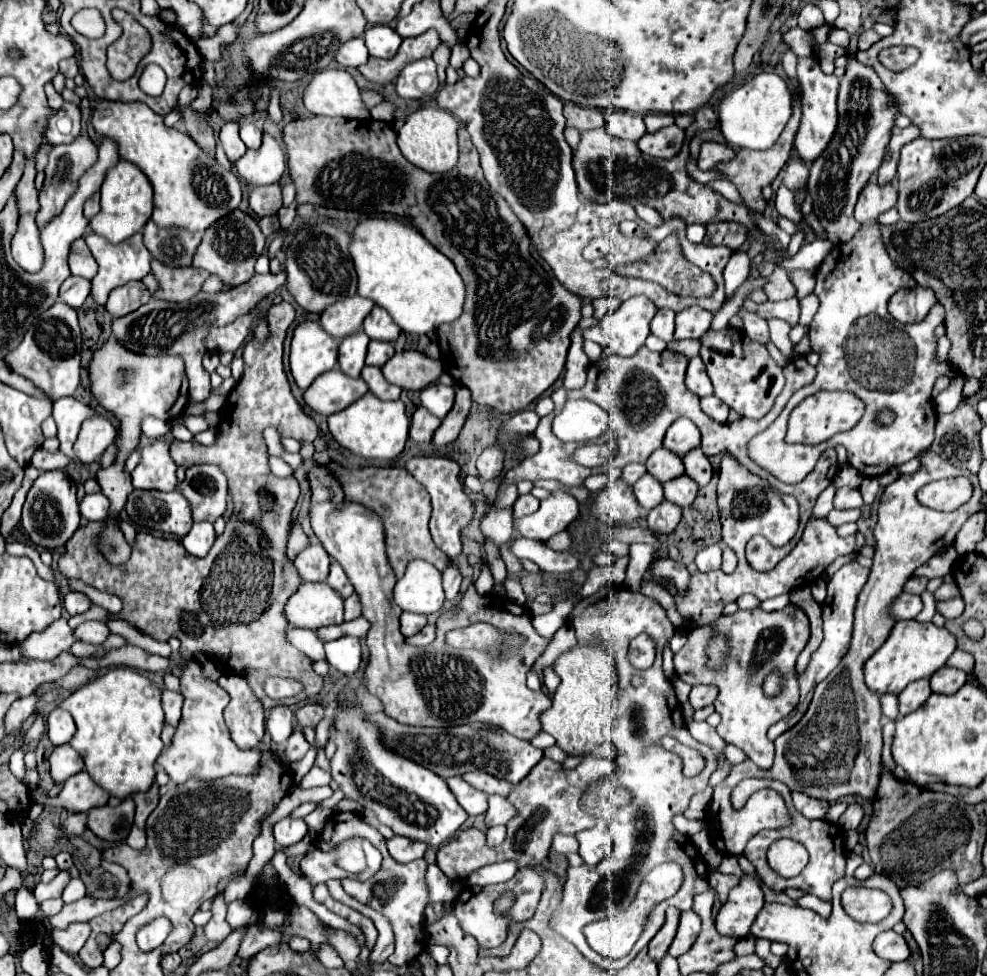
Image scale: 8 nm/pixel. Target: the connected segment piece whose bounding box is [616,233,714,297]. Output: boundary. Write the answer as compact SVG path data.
M676 233L670 234L660 245L656 247L656 251L652 253L652 257L648 261L638 261L638 263L630 263L630 265L620 265L616 267L616 271L620 275L628 275L628 277L642 277L648 281L654 281L658 285L662 285L668 293L678 295L678 297L702 297L702 295L710 295L714 291L714 283L708 277L708 273L700 271L696 265L690 265L684 257L682 257L682 249Z

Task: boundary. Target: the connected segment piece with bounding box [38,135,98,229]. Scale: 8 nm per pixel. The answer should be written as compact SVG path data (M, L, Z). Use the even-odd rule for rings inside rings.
M78 135L68 145L56 145L56 147L52 147L52 151L48 153L46 179L44 179L44 185L42 185L42 191L40 191L40 211L38 211L38 227L40 229L52 217L56 217L56 213L60 213L60 209L68 201L68 197L72 197L72 193L76 191L76 181L84 175L84 171L88 169L88 165L94 165L96 153L98 153L96 143L90 137L84 137L84 135Z

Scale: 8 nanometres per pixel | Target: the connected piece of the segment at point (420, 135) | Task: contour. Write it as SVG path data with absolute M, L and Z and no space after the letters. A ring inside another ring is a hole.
M420 107L410 113L406 123L398 129L398 147L402 155L416 167L428 173L444 173L458 161L458 119L452 113L444 113L440 107Z

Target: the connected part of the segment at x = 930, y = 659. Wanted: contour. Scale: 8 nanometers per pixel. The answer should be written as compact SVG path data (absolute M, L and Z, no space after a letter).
M898 621L884 645L866 661L864 679L874 691L898 695L908 683L918 679L928 679L934 671L946 665L948 657L956 651L956 637L946 627L936 627L934 623L922 621Z

